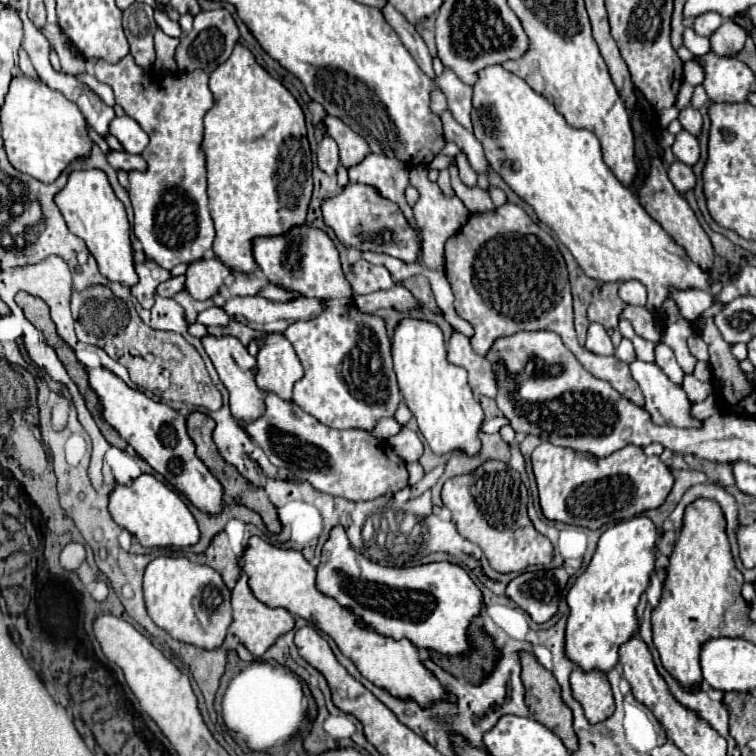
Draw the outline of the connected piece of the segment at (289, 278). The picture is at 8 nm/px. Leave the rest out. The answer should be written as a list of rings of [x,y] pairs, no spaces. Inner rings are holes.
[[[303,223],[303,225],[295,225],[293,229],[289,229],[289,233],[283,233],[277,237],[253,239],[251,251],[253,251],[253,259],[257,261],[257,267],[263,271],[269,283],[279,285],[287,291],[295,291],[301,297],[319,299],[323,303],[321,315],[309,321],[297,321],[283,331],[285,339],[293,345],[305,369],[305,377],[301,377],[301,381],[293,385],[293,401],[303,411],[307,411],[309,415],[317,417],[323,425],[333,427],[333,429],[353,429],[355,427],[355,429],[371,431],[381,417],[393,417],[393,413],[399,407],[401,393],[399,393],[393,363],[391,363],[391,339],[387,337],[385,321],[379,315],[361,313],[353,305],[353,289],[343,275],[339,251],[333,239],[325,231],[309,223]]]

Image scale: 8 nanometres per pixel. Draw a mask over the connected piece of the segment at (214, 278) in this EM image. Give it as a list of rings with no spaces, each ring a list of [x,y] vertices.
[[[201,259],[189,265],[185,289],[193,295],[193,299],[205,301],[219,293],[229,275],[231,269],[219,259]]]

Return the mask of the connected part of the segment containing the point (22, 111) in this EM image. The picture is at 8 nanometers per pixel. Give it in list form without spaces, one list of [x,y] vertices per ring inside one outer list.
[[[17,77],[11,81],[1,107],[1,125],[11,165],[43,183],[53,183],[73,161],[91,155],[93,141],[87,135],[87,121],[79,107],[63,93],[29,77]]]

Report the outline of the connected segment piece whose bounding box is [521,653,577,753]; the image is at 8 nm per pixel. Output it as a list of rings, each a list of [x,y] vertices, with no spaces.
[[[521,653],[521,665],[523,665],[521,677],[523,677],[523,685],[525,685],[525,703],[531,711],[531,717],[535,721],[539,721],[541,725],[545,725],[547,729],[551,729],[555,735],[559,735],[571,753],[577,751],[577,735],[573,731],[573,713],[561,699],[561,687],[559,687],[557,679],[553,677],[551,671],[547,671],[543,665],[539,665],[537,659],[531,657],[529,653]]]

